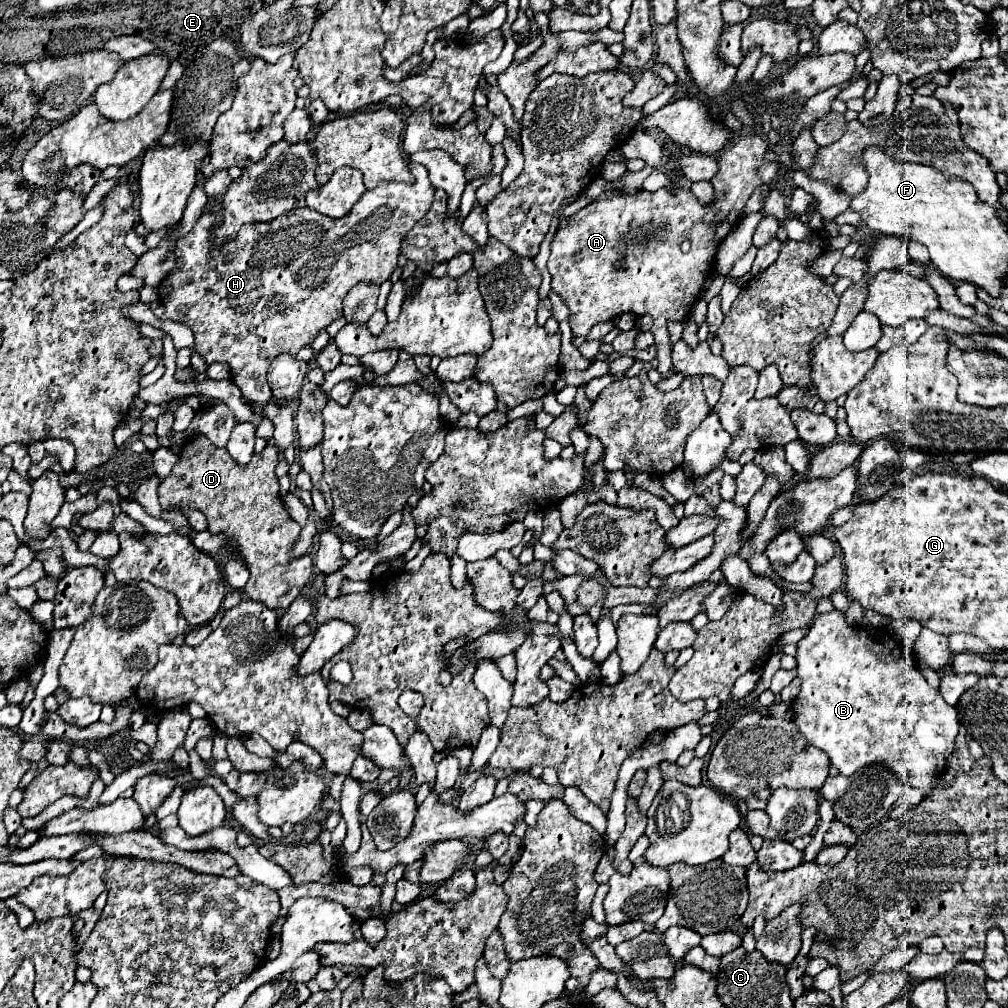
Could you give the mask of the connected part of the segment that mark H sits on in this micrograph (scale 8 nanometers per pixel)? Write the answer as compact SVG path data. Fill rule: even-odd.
M409 161L409 171L415 177L413 183L383 181L375 189L365 191L359 203L351 209L351 213L355 213L357 217L329 219L311 211L309 207L295 209L287 215L281 215L279 219L273 219L271 223L243 225L237 237L225 241L221 247L213 245L211 229L219 219L219 213L223 213L223 207L213 213L211 205L223 199L233 179L225 169L215 171L203 183L209 203L197 225L177 241L177 267L169 271L169 275L157 287L159 299L165 307L161 319L187 325L195 335L195 349L203 357L203 361L207 365L215 361L229 363L233 381L241 389L243 397L255 405L267 405L273 399L265 379L269 361L279 353L297 355L303 347L309 347L315 337L335 319L343 317L343 297L355 283L369 281L381 285L395 271L403 237L429 211L433 199L433 185L429 183L427 169L421 163Z

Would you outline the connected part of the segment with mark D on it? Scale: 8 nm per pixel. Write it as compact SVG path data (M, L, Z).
M191 437L183 445L179 457L181 459L175 463L173 471L157 487L161 509L185 507L203 511L207 517L207 531L213 535L225 535L231 541L215 555L219 569L227 565L231 553L239 555L251 573L245 585L245 595L269 609L287 609L309 583L313 575L313 559L309 555L303 555L297 561L289 559L289 549L301 527L287 515L279 497L279 483L275 477L279 449L269 443L261 453L253 455L247 467L243 467L235 463L225 449L207 443L205 437Z

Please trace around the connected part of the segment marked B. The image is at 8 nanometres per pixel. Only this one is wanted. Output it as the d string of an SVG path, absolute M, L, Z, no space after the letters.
M833 609L831 613L815 615L807 635L797 643L797 649L803 649L797 655L801 691L793 701L793 721L805 739L823 749L841 775L853 775L859 767L869 763L885 763L905 785L921 789L923 795L931 795L931 791L941 785L935 775L943 773L947 757L955 747L955 735L959 729L957 711L927 683L919 667L903 655L901 645L883 631L849 627L843 613Z

